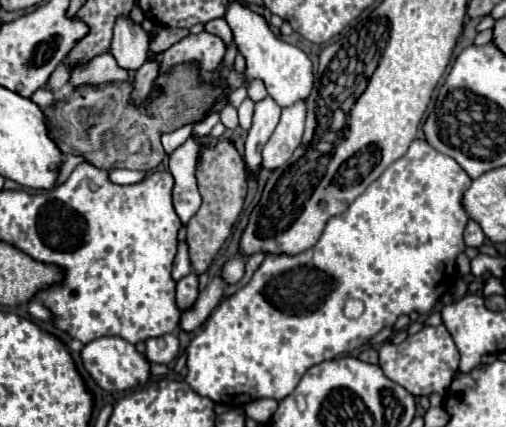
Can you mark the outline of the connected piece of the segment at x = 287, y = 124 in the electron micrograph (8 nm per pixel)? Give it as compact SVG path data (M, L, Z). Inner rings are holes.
M302 100L282 110L282 118L262 150L264 168L270 170L280 168L294 154L304 134L304 120L306 120L306 104Z

